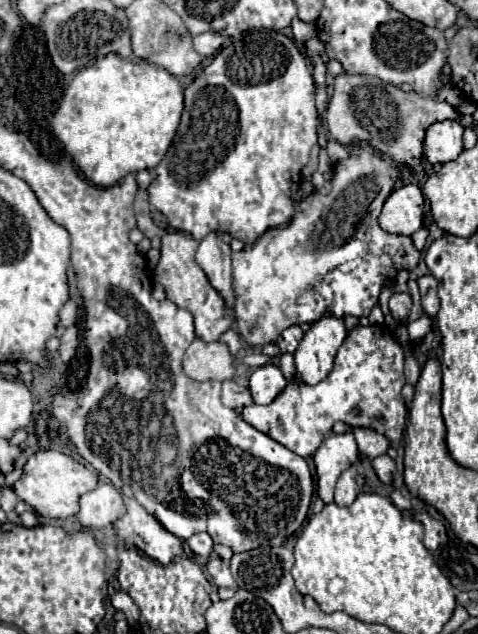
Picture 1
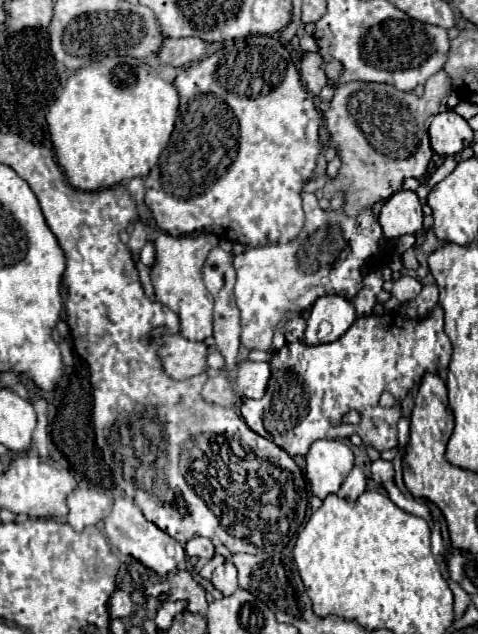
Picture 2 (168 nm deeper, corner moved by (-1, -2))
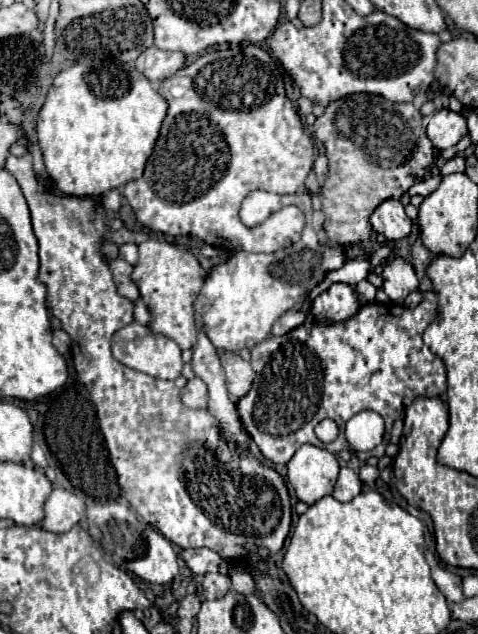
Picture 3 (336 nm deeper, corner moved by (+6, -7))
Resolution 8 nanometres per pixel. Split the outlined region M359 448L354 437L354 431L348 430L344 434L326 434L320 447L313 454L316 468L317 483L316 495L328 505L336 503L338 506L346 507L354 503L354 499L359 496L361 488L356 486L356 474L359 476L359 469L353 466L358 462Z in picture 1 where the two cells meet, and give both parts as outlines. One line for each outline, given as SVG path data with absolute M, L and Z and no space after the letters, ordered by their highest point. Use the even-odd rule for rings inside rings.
M354 431L344 434L326 434L320 447L313 454L316 468L316 495L328 505L334 503L335 485L344 471L358 462L359 448Z
M351 466L338 477L334 491L334 503L338 506L346 507L354 503L354 499L359 496L361 488L356 486L356 474L359 476L359 469Z

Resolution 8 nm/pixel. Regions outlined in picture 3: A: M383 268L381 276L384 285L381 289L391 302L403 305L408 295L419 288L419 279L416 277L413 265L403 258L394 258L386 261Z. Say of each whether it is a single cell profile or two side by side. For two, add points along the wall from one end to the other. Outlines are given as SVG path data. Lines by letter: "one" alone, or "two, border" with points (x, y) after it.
A: one

